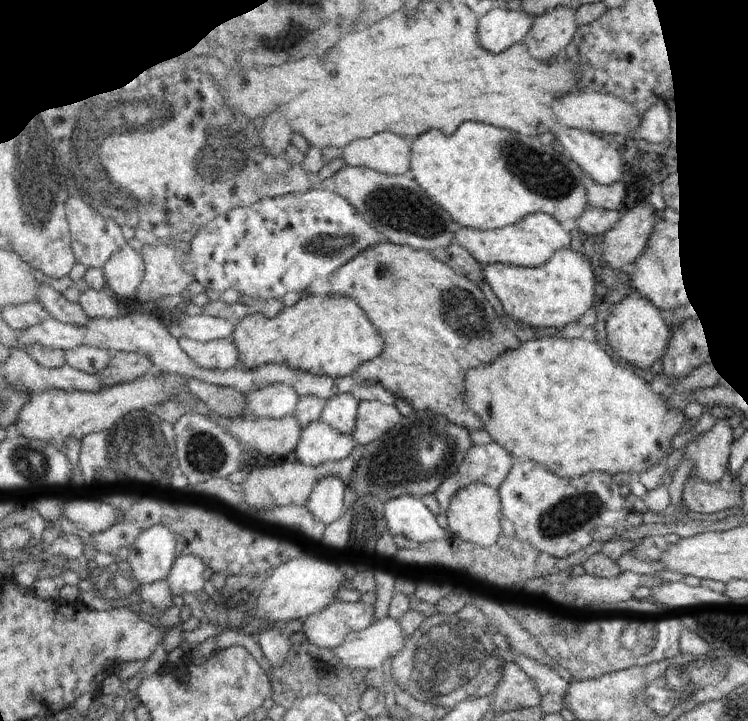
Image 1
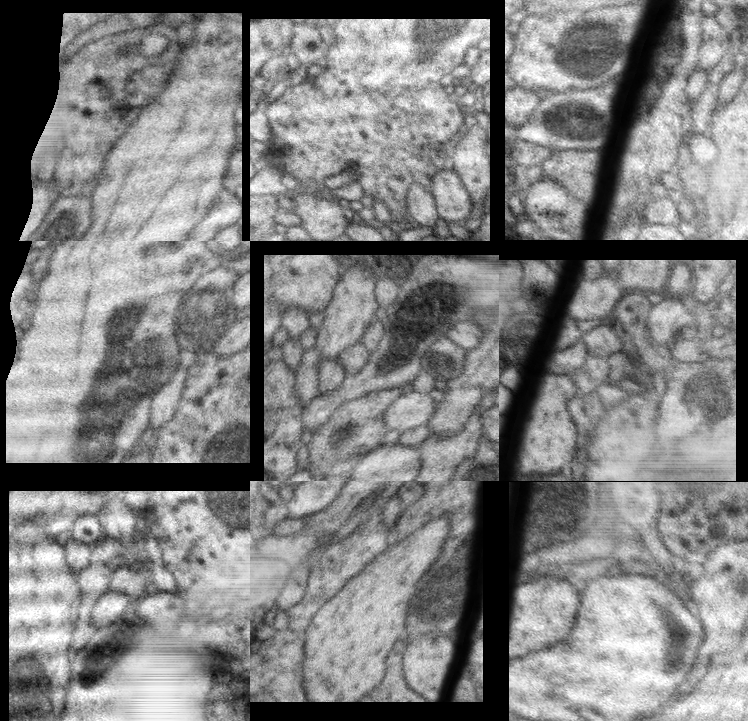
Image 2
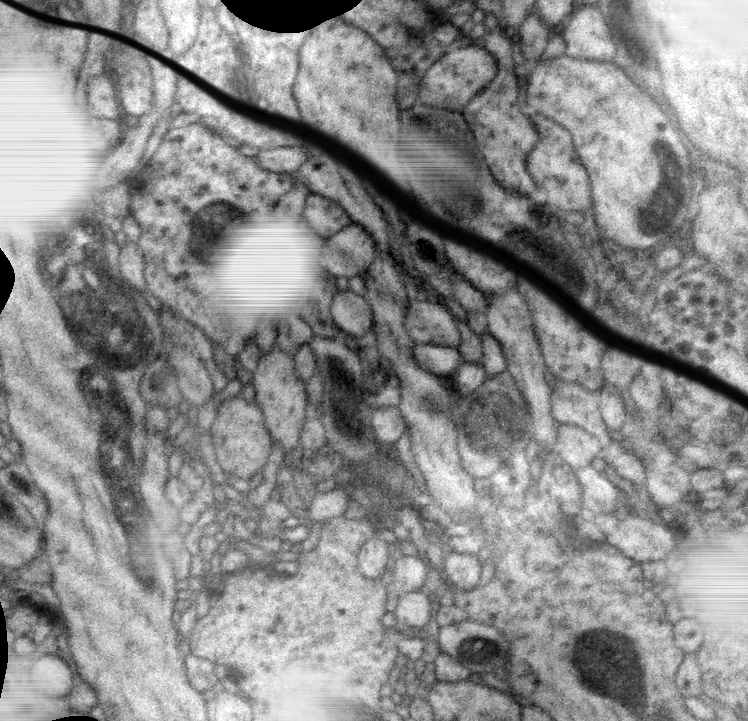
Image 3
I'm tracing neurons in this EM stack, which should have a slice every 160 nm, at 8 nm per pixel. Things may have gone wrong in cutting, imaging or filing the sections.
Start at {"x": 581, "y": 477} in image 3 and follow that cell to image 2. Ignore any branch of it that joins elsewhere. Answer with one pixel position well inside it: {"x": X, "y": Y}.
{"x": 593, "y": 300}

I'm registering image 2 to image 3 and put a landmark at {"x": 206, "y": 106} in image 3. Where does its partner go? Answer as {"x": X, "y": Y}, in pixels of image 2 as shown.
{"x": 213, "y": 625}

